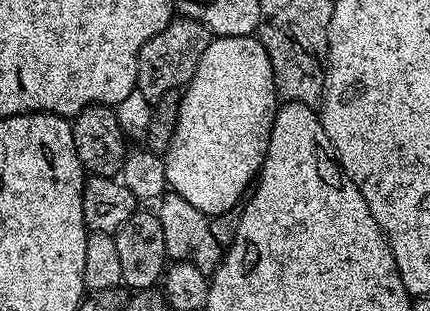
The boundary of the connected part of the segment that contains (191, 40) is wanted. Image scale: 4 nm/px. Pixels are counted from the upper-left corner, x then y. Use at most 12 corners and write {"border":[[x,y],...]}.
{"border":[[169,22],[138,52],[136,89],[155,103],[187,86],[210,35]]}

